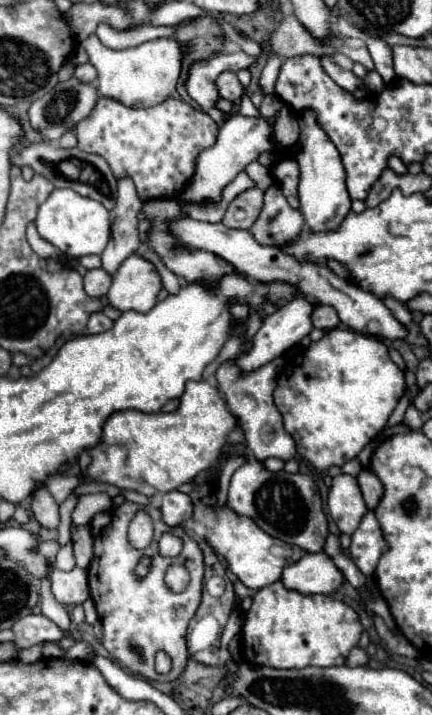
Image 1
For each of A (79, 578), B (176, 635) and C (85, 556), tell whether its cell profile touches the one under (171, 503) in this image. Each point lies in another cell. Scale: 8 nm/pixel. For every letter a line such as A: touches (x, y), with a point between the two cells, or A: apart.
A: apart
B: touches (163, 520)
C: apart

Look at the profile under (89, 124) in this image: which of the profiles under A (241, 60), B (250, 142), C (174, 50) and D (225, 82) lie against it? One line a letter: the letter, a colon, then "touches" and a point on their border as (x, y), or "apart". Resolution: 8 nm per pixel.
A: touches (207, 114)
B: touches (197, 159)
C: touches (132, 106)
D: apart

